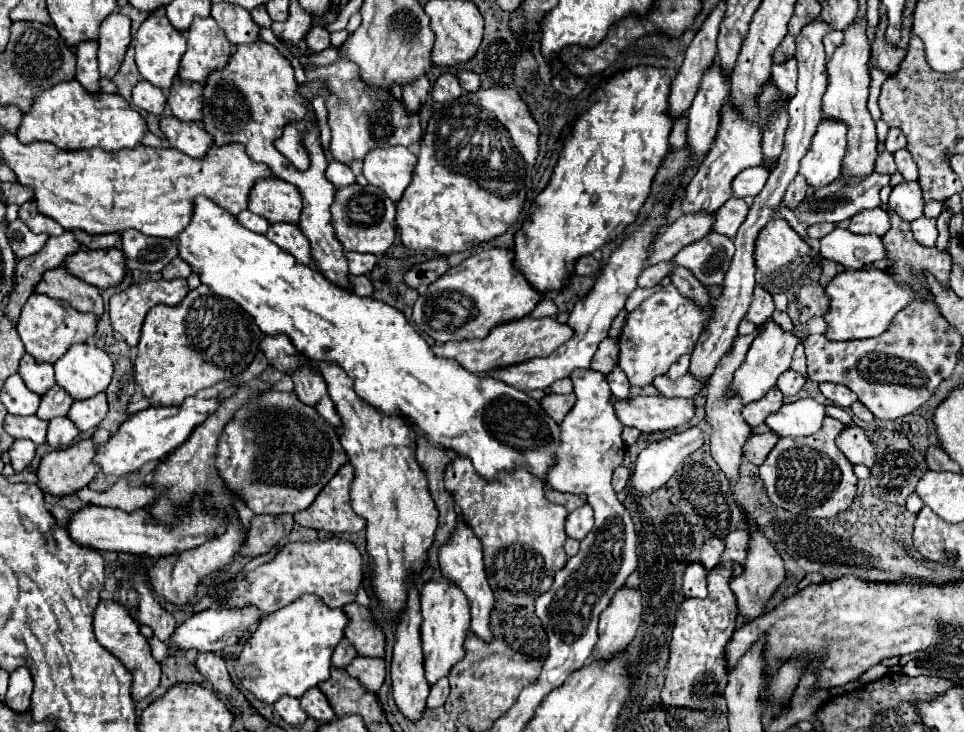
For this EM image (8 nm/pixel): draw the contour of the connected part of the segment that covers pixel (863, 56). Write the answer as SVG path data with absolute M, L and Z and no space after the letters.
M858 19L852 25L848 25L848 29L844 29L844 45L840 45L840 49L836 49L836 53L828 61L828 89L822 99L824 115L836 117L838 121L844 121L848 125L848 153L844 159L842 173L854 177L866 177L868 173L872 173L874 161L878 157L876 127L866 109L868 85L870 85L868 59L870 59L870 45L866 41L866 21Z

